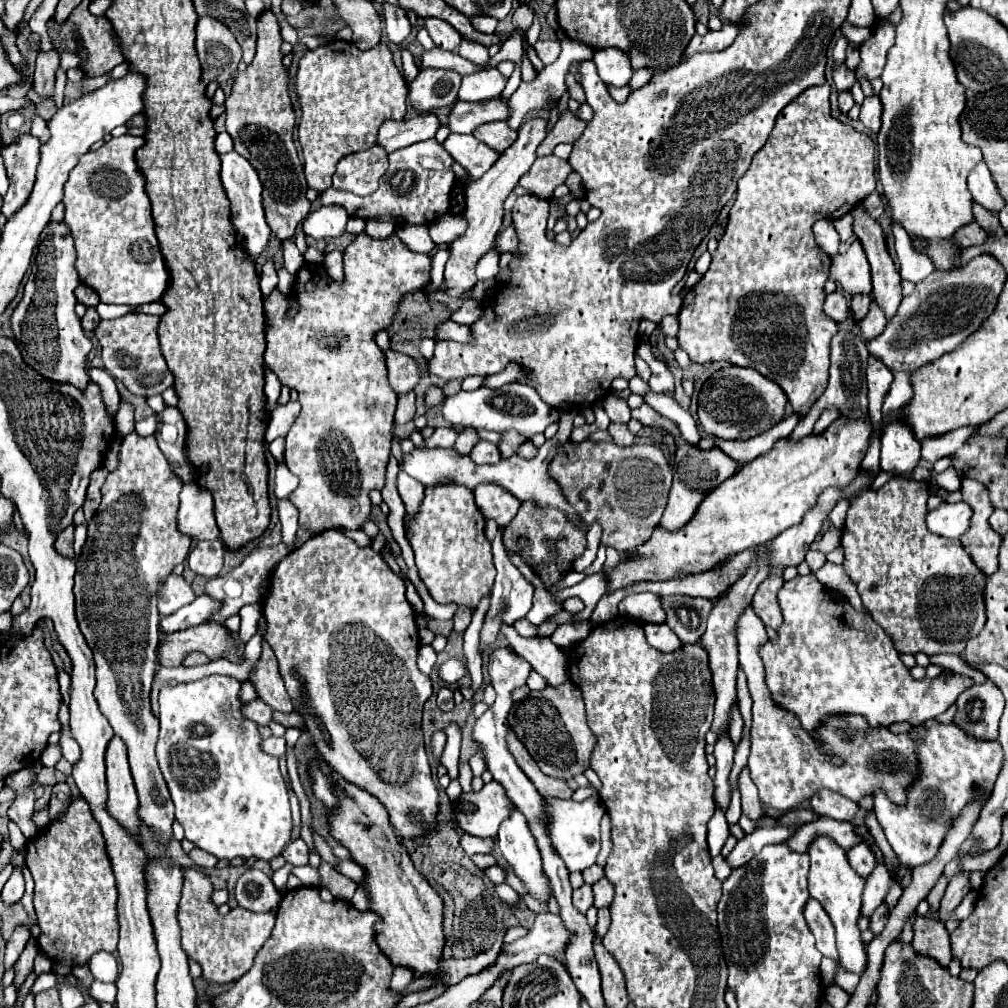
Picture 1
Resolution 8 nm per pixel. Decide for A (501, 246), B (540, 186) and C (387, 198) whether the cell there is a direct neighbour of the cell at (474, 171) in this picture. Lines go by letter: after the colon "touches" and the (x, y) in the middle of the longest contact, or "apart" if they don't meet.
A: apart
B: apart
C: touches (448, 152)

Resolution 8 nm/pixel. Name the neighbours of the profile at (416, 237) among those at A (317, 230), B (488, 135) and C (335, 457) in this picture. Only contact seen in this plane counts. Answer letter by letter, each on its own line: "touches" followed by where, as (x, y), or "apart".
A: apart
B: apart
C: touches (407, 245)

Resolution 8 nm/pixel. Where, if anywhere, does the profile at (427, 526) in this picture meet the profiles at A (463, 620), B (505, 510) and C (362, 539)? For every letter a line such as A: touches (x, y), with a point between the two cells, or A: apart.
A: touches (467, 608)
B: touches (477, 505)
C: apart

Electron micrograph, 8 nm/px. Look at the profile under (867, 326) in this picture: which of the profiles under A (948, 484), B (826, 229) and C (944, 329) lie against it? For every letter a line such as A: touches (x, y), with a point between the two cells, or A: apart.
A: apart
B: apart
C: touches (879, 333)

